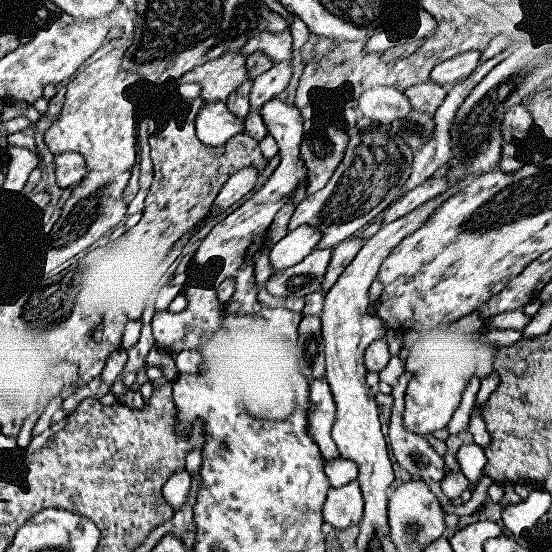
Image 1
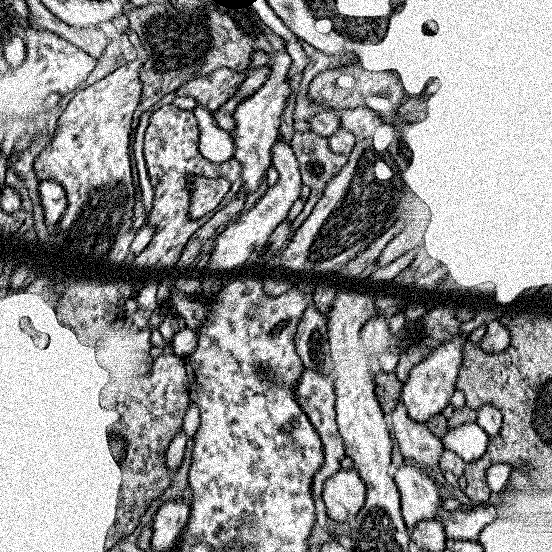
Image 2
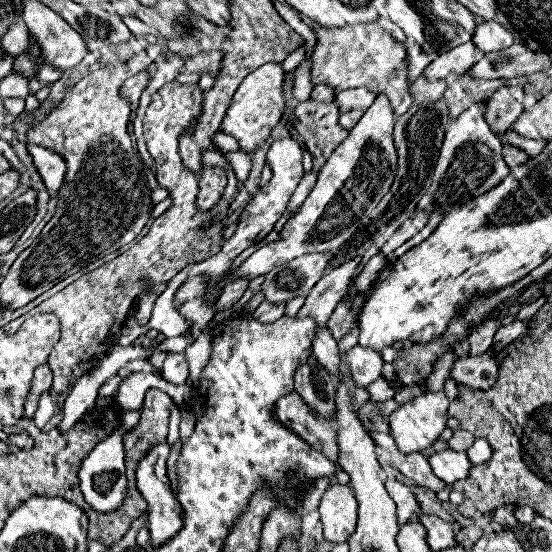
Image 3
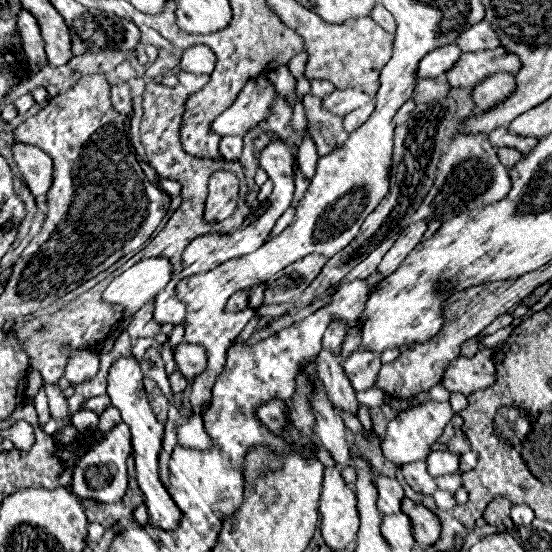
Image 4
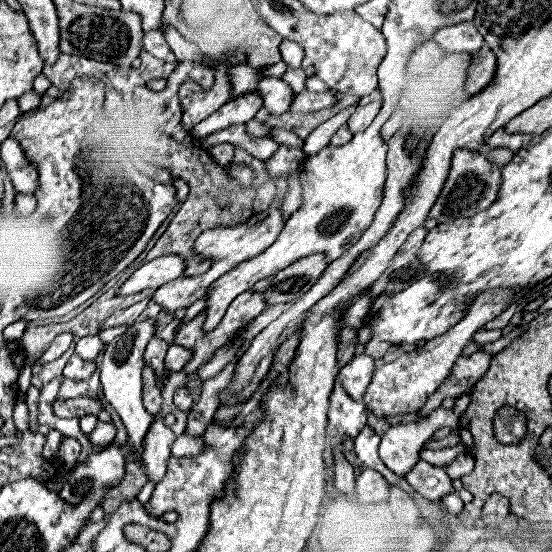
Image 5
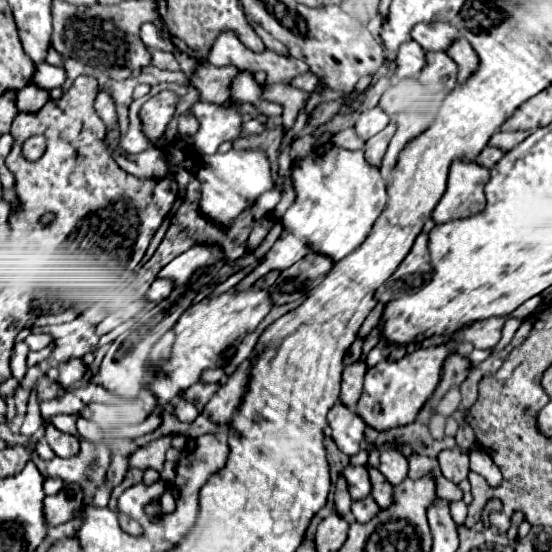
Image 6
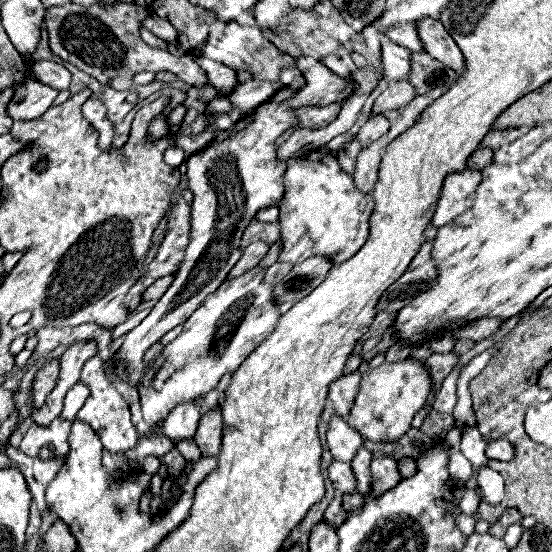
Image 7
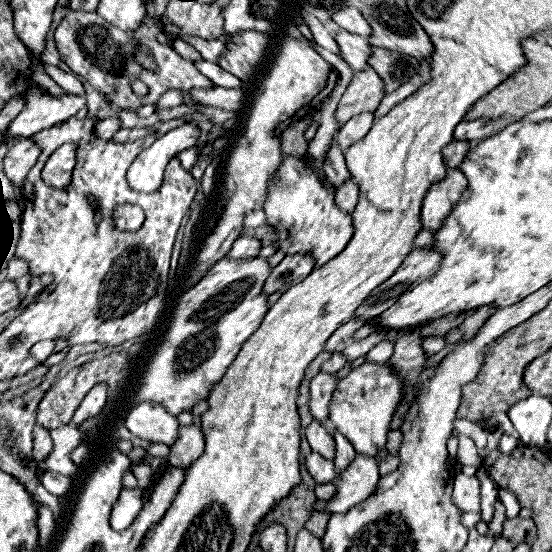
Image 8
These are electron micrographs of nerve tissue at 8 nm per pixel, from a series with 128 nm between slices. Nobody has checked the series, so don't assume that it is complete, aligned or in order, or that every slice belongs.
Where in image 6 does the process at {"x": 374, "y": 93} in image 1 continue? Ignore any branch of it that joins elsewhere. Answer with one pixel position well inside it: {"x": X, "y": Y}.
{"x": 292, "y": 99}

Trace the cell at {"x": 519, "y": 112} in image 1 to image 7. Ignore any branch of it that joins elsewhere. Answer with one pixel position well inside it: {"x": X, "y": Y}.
{"x": 434, "y": 36}

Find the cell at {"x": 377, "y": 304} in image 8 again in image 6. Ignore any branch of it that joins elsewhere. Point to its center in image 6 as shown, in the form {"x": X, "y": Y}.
{"x": 416, "y": 273}

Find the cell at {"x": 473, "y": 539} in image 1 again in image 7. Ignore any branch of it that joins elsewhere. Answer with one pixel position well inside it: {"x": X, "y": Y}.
{"x": 361, "y": 465}

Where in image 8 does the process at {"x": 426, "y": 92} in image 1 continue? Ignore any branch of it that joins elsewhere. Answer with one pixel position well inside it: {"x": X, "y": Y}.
{"x": 364, "y": 94}

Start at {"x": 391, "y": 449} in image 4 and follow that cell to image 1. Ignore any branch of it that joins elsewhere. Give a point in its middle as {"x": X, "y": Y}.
{"x": 430, "y": 399}

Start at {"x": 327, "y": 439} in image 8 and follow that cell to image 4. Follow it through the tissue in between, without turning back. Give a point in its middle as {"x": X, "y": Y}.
{"x": 344, "y": 398}

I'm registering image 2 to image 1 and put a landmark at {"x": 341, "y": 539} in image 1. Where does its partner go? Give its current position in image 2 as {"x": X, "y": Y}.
{"x": 344, "y": 526}

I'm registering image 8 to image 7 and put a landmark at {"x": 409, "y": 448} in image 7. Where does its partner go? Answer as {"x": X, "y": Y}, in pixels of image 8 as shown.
{"x": 398, "y": 443}

